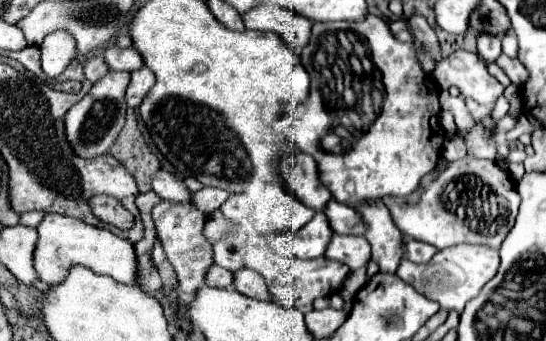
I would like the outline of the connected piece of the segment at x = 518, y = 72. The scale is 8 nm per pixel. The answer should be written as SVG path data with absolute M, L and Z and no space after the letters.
M501 54L496 63L503 69L511 82L520 86L528 79L528 71L518 59Z

